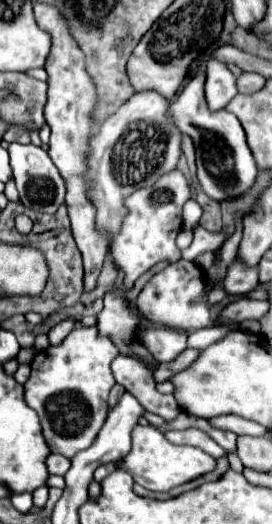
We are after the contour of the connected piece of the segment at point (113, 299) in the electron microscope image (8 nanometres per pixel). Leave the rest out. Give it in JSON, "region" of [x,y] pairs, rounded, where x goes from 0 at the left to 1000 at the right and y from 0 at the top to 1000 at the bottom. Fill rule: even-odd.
{"region":[[[438,521],[430,536],[423,536],[423,552],[386,563],[386,586],[379,586],[379,594],[364,601],[364,616],[357,616],[364,635],[401,639],[415,647],[415,655],[445,666],[452,677],[489,681],[467,655],[474,655],[482,639],[496,635],[511,613],[518,613],[518,601],[504,601],[460,571],[460,555],[445,552],[445,521]]]}

